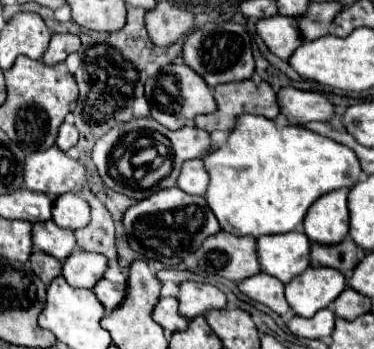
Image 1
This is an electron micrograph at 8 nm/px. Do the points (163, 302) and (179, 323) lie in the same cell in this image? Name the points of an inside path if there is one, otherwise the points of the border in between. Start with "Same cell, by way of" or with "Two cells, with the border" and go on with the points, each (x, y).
Same cell, by way of (171, 314)

